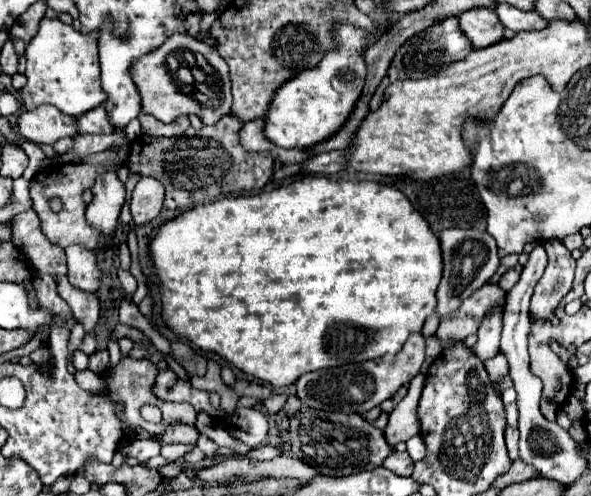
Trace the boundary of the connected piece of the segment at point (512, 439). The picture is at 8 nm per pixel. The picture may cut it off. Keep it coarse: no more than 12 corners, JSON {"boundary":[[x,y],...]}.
{"boundary":[[506,426],[504,438],[510,460],[518,460],[520,432]]}

